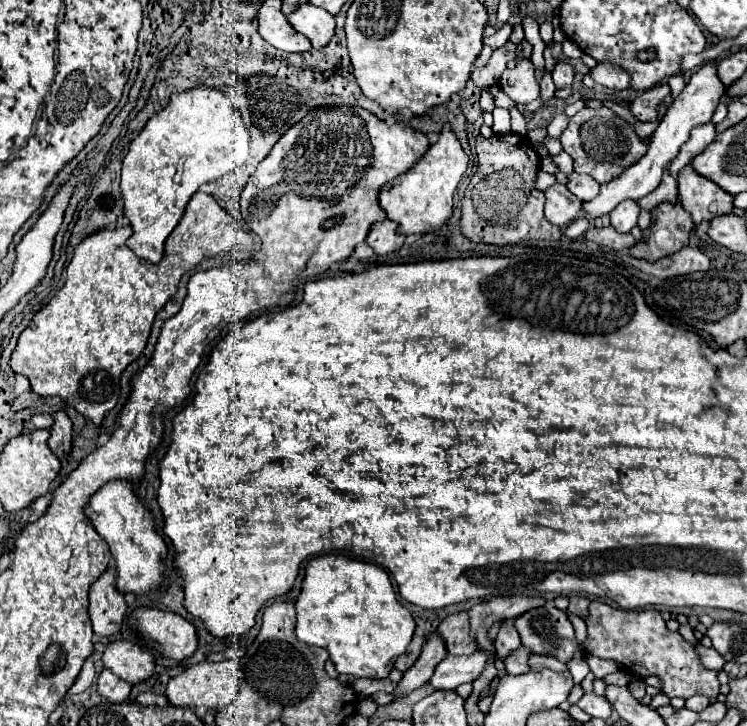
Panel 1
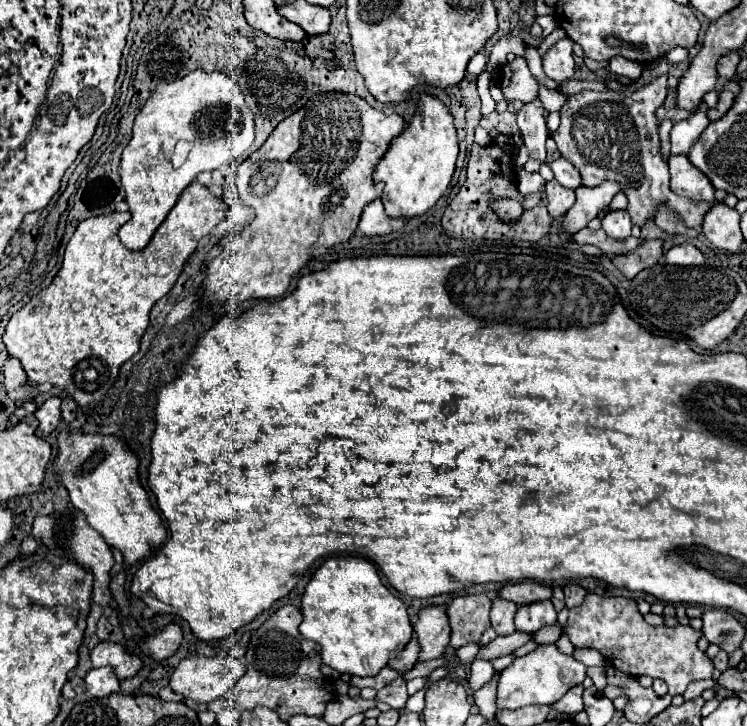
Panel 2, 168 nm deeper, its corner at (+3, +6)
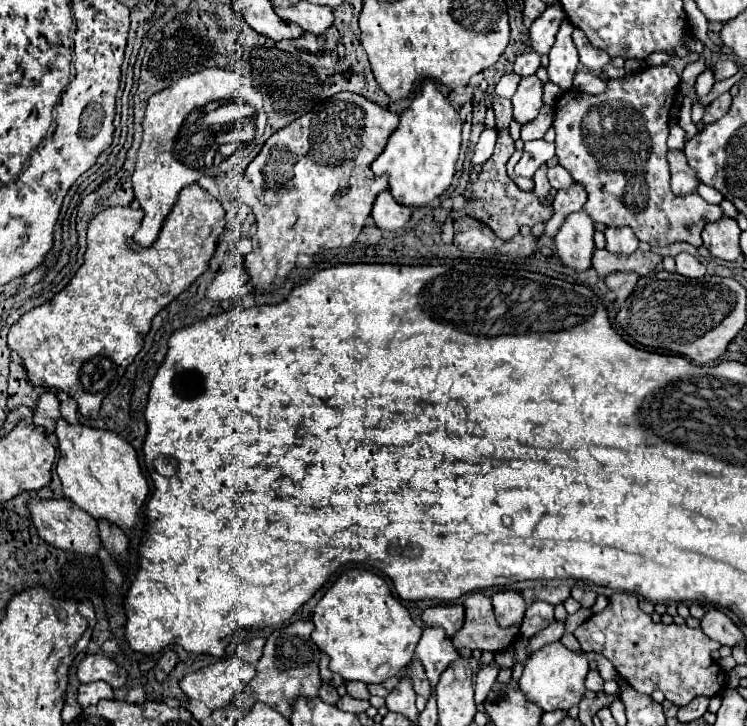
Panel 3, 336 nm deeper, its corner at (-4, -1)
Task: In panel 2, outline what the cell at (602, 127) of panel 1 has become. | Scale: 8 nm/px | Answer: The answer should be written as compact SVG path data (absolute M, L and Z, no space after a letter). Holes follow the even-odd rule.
M660 76L628 98L612 90L574 94L562 106L562 122L552 138L558 144L560 154L578 168L584 186L598 186L606 180L616 180L622 184L622 192L628 196L626 210L630 212L634 224L642 226L654 216L656 206L666 202L682 216L688 228L696 228L702 224L710 204L694 202L674 194L670 190L668 164L660 156L658 120L654 110L664 104L666 88L666 76Z

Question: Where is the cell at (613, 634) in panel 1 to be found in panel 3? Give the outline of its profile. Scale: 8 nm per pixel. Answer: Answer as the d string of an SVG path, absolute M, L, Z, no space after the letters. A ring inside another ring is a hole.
M611 595L607 609L595 613L581 627L577 627L575 637L583 651L605 655L635 691L651 695L655 689L659 689L665 699L677 707L687 705L695 697L719 695L725 689L725 683L721 681L721 667L715 665L711 657L711 653L721 645L709 639L699 627L691 629L675 623L653 623L651 615L639 609L635 595Z

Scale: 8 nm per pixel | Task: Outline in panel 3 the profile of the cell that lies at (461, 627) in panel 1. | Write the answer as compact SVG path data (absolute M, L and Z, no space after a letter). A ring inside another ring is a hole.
M471 593L465 601L465 623L463 627L451 637L455 649L461 649L461 647L467 647L467 649L479 649L479 651L491 651L491 653L497 653L497 651L503 651L507 649L509 645L515 643L515 639L519 637L519 625L515 627L499 627L499 623L495 621L495 615L493 615L493 605L491 605L491 599L483 593Z

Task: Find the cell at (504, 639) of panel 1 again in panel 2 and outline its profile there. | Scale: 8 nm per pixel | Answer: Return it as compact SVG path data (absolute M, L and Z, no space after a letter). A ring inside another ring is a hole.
M502 598L492 600L490 620L492 620L492 628L496 630L498 636L508 636L508 634L516 632L514 612L516 612L516 604L512 604L508 600L502 600Z

